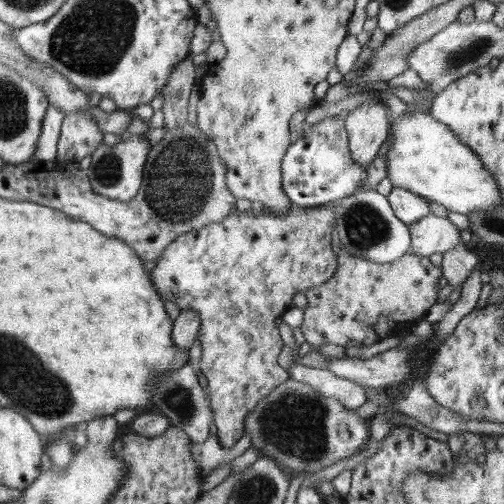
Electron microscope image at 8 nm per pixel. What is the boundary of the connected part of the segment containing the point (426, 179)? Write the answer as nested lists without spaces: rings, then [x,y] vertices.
[[[429,112],[403,114],[389,122],[389,150],[385,154],[385,174],[391,188],[407,190],[423,200],[441,204],[447,212],[469,216],[471,212],[487,212],[503,200],[489,172],[483,170],[479,158],[457,140],[457,136]]]

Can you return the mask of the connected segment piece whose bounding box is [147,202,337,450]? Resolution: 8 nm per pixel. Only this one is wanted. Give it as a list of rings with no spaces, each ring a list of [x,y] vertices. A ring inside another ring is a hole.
[[[337,202],[319,208],[293,208],[283,216],[259,214],[233,210],[227,218],[217,224],[179,234],[171,244],[165,246],[157,264],[151,268],[149,278],[161,300],[171,300],[179,310],[191,308],[199,314],[199,334],[201,344],[201,372],[207,382],[209,404],[213,412],[213,424],[217,428],[219,444],[229,450],[243,436],[243,422],[253,408],[267,398],[277,386],[281,386],[289,374],[279,366],[279,352],[283,350],[283,340],[279,334],[279,318],[293,304],[295,294],[305,294],[311,286],[323,286],[329,282],[337,270],[337,258],[331,250],[331,230],[335,230],[335,210]]]

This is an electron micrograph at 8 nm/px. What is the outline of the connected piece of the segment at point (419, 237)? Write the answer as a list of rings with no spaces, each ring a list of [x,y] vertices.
[[[423,216],[419,222],[407,226],[411,236],[411,254],[429,258],[431,254],[445,254],[461,244],[459,230],[439,216]]]

